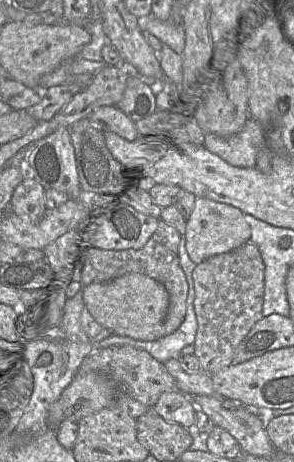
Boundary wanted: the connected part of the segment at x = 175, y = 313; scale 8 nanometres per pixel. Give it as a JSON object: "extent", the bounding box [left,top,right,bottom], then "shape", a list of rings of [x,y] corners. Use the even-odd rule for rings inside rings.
{"extent":[79,220,188,336],"shape":[[[159,220],[155,232],[141,249],[110,253],[83,251],[79,257],[80,292],[92,290],[128,274],[148,276],[161,283],[168,292],[169,307],[163,323],[163,336],[175,332],[184,321],[188,294],[187,279],[178,257],[180,239],[181,235],[175,228]]]}

